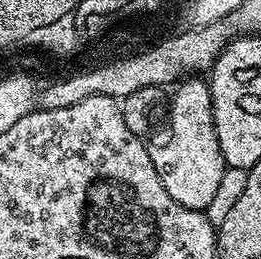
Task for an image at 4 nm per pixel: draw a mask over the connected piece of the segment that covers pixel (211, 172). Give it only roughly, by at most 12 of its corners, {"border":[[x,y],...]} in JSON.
{"border":[[185,78],[147,136],[166,193],[207,212],[226,164],[212,89]]}

